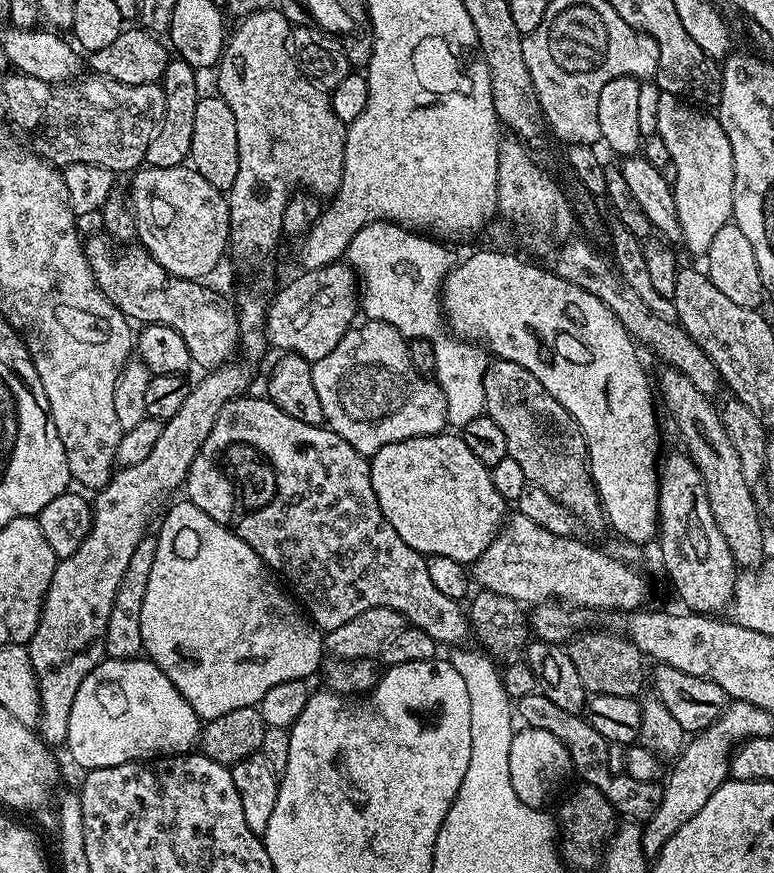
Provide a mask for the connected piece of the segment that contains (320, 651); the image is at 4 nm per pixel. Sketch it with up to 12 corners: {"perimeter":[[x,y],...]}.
{"perimeter":[[163,513],[147,659],[201,721],[325,663],[263,558]]}

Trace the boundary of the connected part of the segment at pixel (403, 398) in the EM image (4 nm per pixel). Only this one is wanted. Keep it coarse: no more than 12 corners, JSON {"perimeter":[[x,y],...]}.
{"perimeter":[[363,321],[312,364],[327,427],[371,457],[448,424],[409,341]]}

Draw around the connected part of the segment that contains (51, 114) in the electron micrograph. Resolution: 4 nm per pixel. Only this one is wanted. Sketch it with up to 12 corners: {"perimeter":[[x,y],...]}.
{"perimeter":[[12,74],[8,116],[49,164],[132,174],[159,83]]}

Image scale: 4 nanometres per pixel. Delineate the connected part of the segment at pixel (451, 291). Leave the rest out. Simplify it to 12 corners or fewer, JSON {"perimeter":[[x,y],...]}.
{"perimeter":[[508,252],[442,285],[460,338],[526,366],[588,447],[607,527],[658,532],[660,428],[636,341]]}

